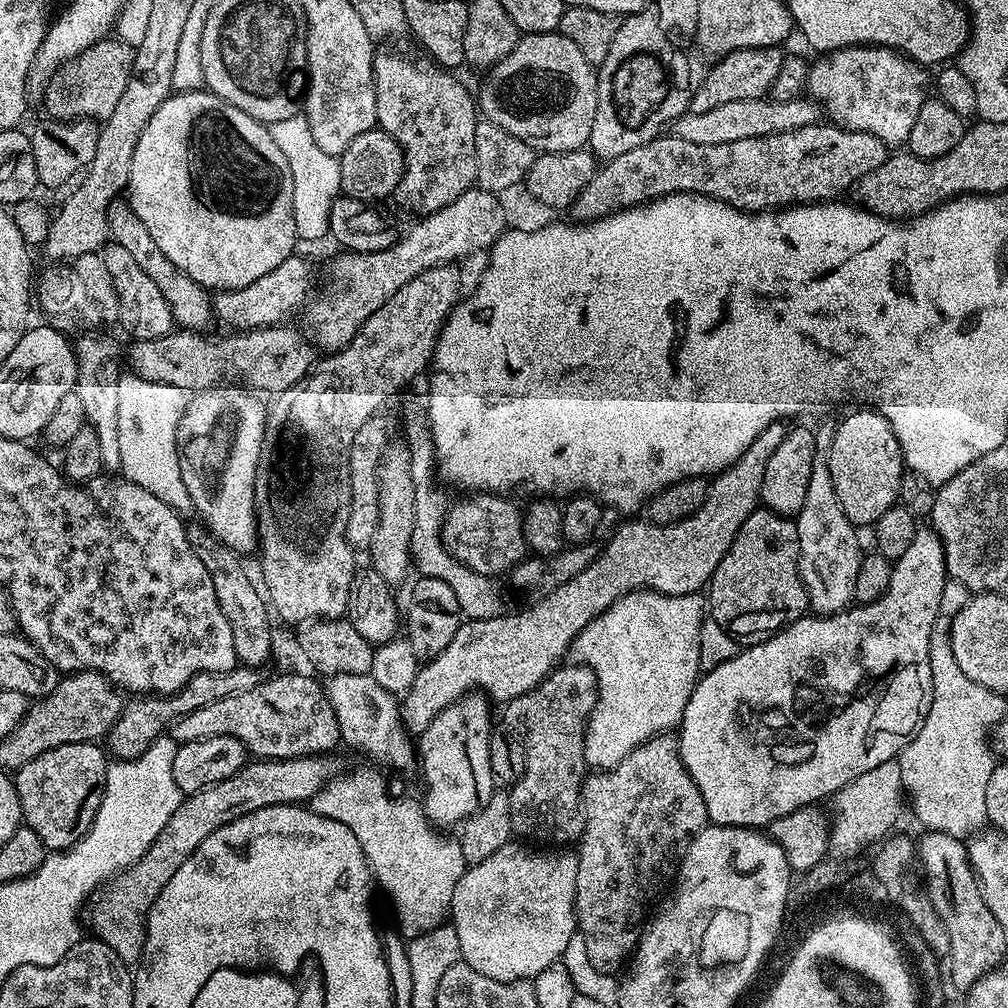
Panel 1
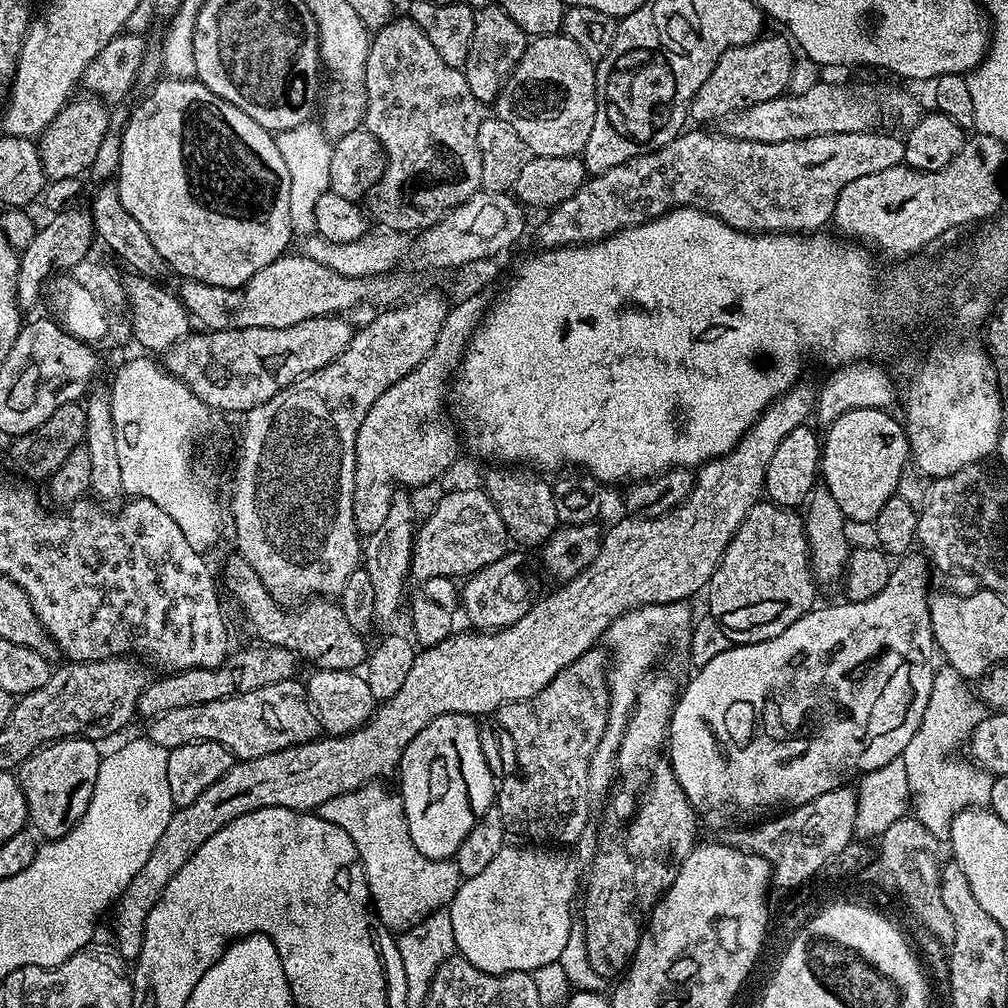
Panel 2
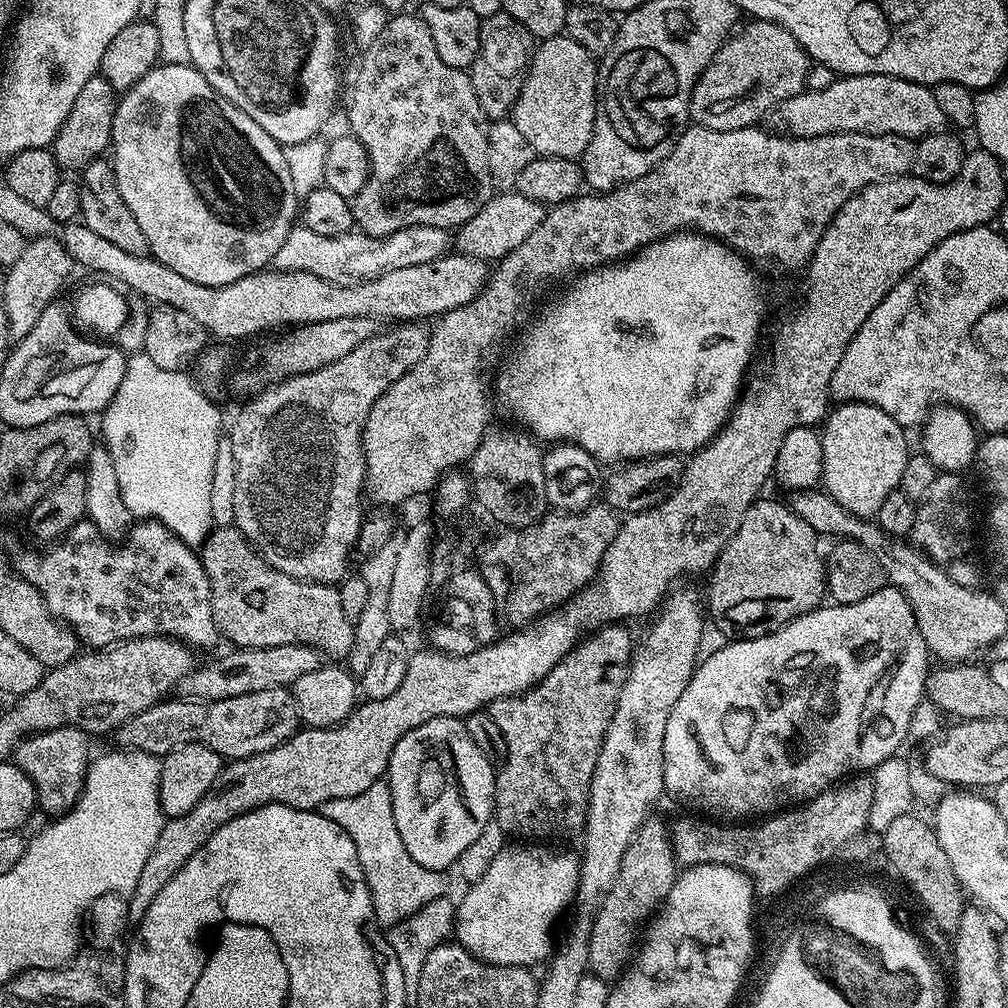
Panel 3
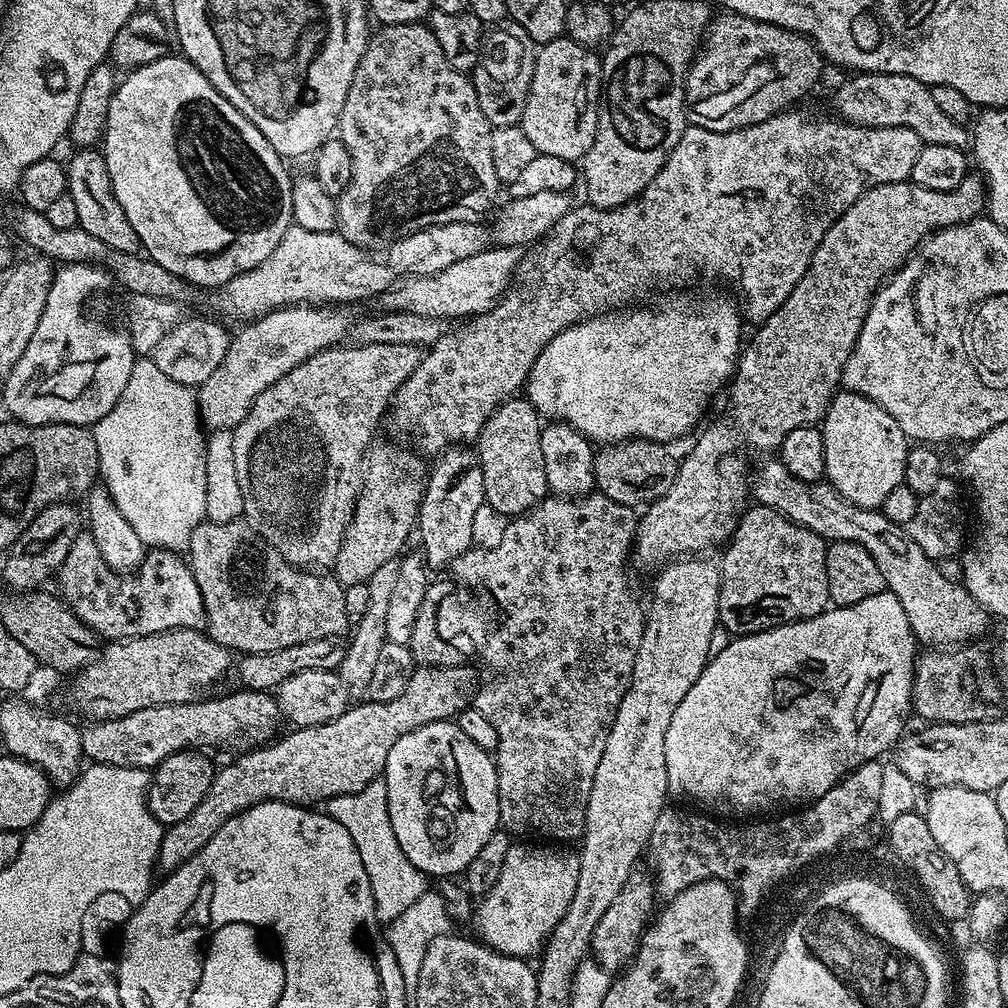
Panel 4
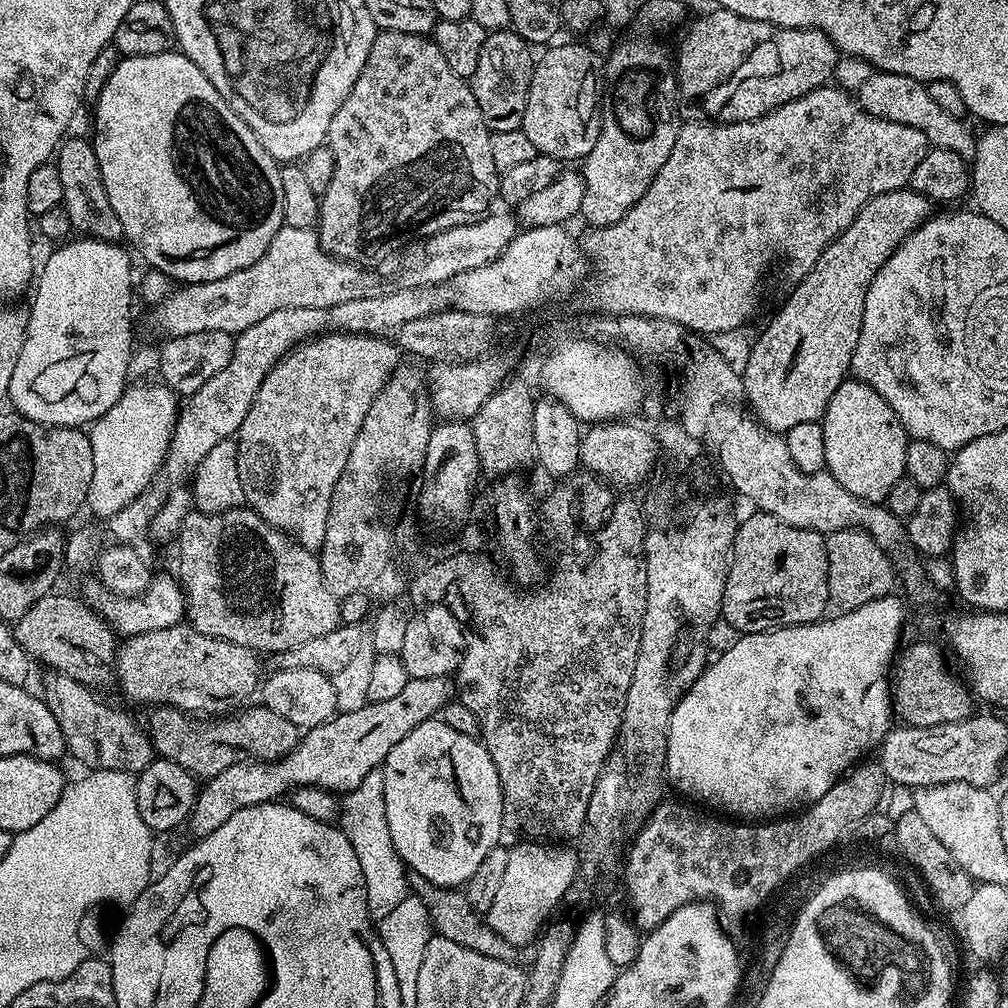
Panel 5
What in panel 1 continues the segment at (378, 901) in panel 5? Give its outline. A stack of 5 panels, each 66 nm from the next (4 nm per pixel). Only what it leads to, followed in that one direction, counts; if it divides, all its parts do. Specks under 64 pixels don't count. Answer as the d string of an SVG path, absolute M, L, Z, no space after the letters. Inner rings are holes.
M372 768L345 771L329 781L312 796L310 807L314 814L342 822L358 838L375 883L379 887L381 884L392 899L404 938L426 934L426 930L434 930L449 919L454 886L458 886L458 878L462 878L466 867L462 846L459 839L435 836L421 805L391 796L387 782Z

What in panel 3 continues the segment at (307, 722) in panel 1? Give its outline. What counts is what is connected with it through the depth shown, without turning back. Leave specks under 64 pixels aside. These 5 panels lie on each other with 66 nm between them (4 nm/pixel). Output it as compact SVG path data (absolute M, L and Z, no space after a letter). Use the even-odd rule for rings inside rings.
M271 688L221 700L165 698L130 718L119 729L118 737L124 743L121 745L151 756L163 758L183 744L201 744L210 746L210 750L231 762L276 748L284 740L289 740L301 724L291 691L288 688Z

